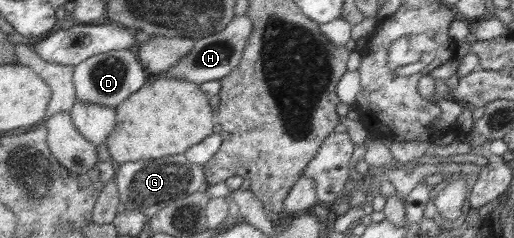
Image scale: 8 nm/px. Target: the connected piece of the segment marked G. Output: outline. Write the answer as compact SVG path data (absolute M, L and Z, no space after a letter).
M184 154L119 164L112 180L115 182L119 202L124 204L124 209L141 212L149 218L156 215L166 202L190 195L207 185L203 166L189 162Z

